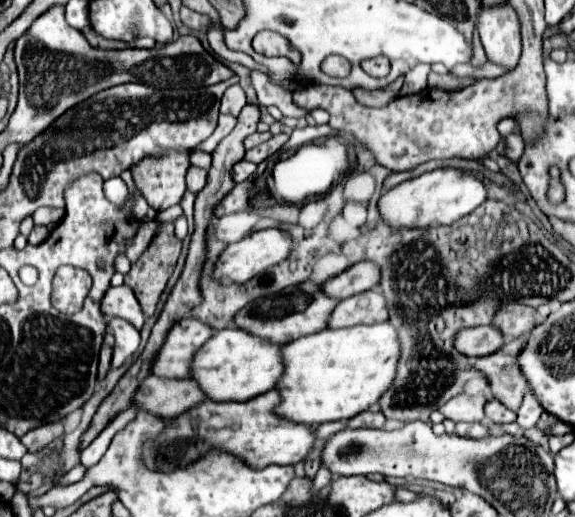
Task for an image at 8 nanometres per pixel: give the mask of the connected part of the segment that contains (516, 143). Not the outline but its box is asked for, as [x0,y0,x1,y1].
[504,135,524,165]

